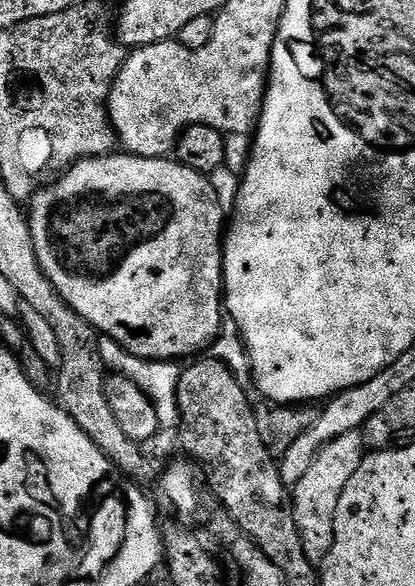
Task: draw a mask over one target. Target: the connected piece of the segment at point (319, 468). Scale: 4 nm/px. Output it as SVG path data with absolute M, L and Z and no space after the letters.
M363 431L342 434L342 438L334 438L310 462L310 470L298 478L291 489L294 522L298 534L302 538L302 550L306 550L306 558L314 565L323 565L334 546L334 518L338 514L338 502L342 498L342 490L346 490L346 482L354 478L354 470L364 460L366 445Z

